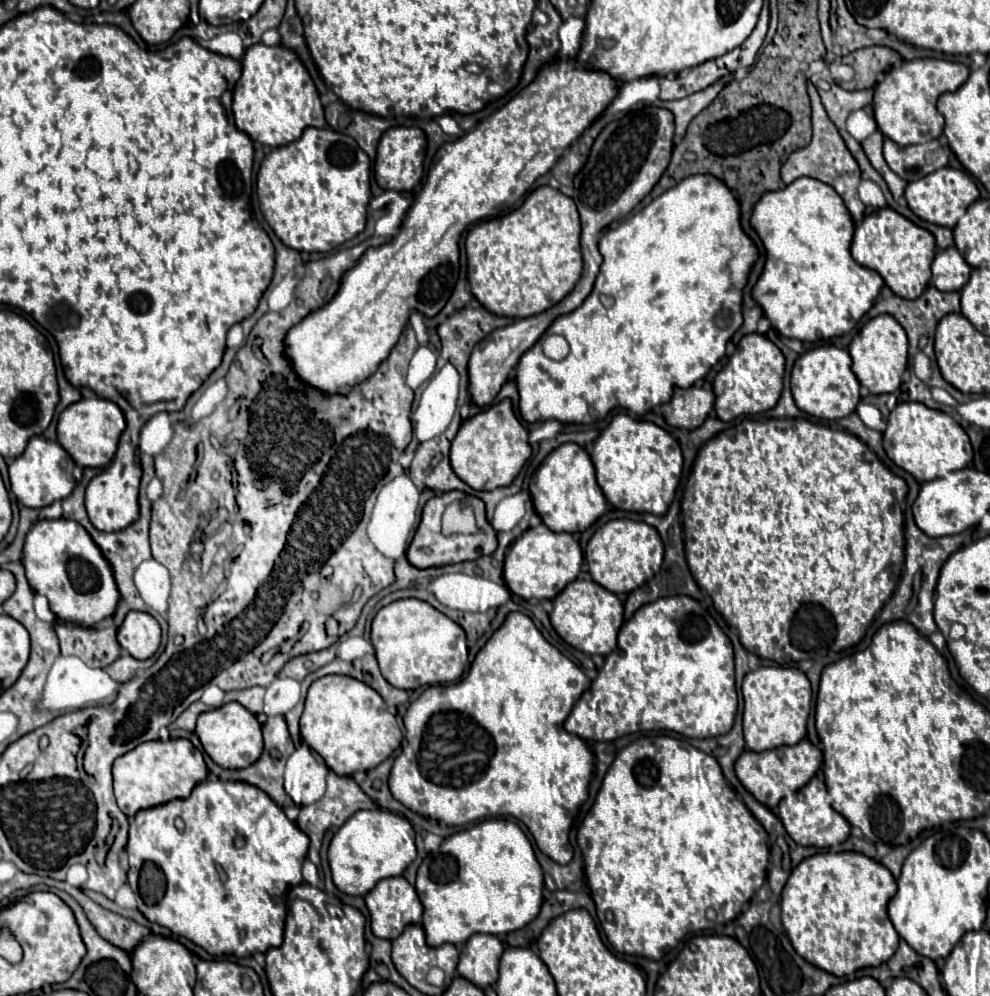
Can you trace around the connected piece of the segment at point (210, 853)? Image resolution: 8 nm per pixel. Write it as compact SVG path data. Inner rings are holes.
M204 780L196 784L190 798L140 810L132 818L126 846L130 866L127 883L140 894L142 902L138 904L138 910L150 922L166 926L174 934L192 940L212 956L250 956L282 944L284 918L288 910L286 894L292 886L302 882L302 864L308 844L308 836L298 830L298 826L286 818L282 808L260 788L246 782ZM178 816L184 820L182 832L174 826ZM236 834L246 840L244 848L234 846L232 840ZM146 860L158 864L164 872L160 888L140 884L140 868Z

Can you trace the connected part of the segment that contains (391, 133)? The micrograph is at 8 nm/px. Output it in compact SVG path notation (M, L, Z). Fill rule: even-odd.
M396 126L384 132L378 144L378 156L374 164L374 178L380 188L396 190L396 192L410 192L422 180L422 164L424 164L424 148L426 136L416 126Z

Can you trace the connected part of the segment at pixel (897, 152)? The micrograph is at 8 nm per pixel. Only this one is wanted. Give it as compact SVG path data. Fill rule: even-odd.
M884 138L884 158L888 166L908 182L924 178L926 174L932 174L934 170L946 166L948 156L950 150L942 148L938 140L902 148L894 140Z

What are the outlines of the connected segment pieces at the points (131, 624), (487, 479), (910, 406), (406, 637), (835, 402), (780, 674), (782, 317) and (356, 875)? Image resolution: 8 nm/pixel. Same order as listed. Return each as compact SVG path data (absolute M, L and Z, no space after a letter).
M130 610L118 628L118 644L130 656L146 660L160 646L160 626L148 612Z
M504 398L502 402L462 422L456 438L452 440L450 464L454 472L474 490L494 490L500 486L508 486L516 478L524 462L530 458L530 454L532 448L528 444L528 430L516 418L512 400Z
M922 402L896 404L883 433L883 448L896 466L910 472L918 482L928 482L942 474L962 470L972 460L972 444L966 430L950 414L928 408Z
M416 598L396 600L380 608L372 620L370 634L382 676L392 686L402 690L414 690L426 684L456 682L468 662L464 630L428 602Z
M824 344L808 350L806 354L800 354L794 362L792 380L790 380L796 406L806 414L824 420L850 416L860 402L860 382L850 370L850 366L852 366L852 358L848 350L838 348L834 344Z
M764 666L744 676L744 740L754 752L764 752L784 744L796 744L806 736L812 690L806 674L798 668Z
M798 178L782 190L764 194L754 206L752 226L766 246L764 272L752 296L782 336L816 342L848 334L880 294L882 276L860 266L850 254L854 222L832 186Z
M358 810L340 826L328 848L328 862L336 888L352 896L364 896L376 882L400 876L414 858L416 844L410 822L404 816L384 810Z

